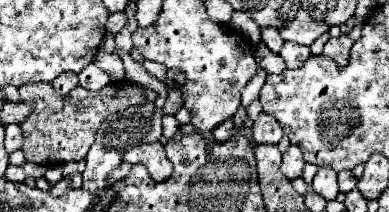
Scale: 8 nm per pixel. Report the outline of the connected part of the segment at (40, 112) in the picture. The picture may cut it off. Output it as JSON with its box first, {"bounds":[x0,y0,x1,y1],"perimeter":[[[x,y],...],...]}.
{"bounds":[19,80,145,166],"perimeter":[[[121,80],[119,84],[109,84],[97,92],[85,90],[81,86],[73,88],[67,96],[59,96],[53,92],[49,82],[29,82],[19,88],[21,102],[31,104],[33,112],[19,124],[23,132],[23,152],[27,162],[37,162],[45,166],[53,166],[53,162],[77,162],[85,158],[91,140],[99,124],[115,112],[121,112],[133,104],[145,104],[145,96],[131,82]]]}

